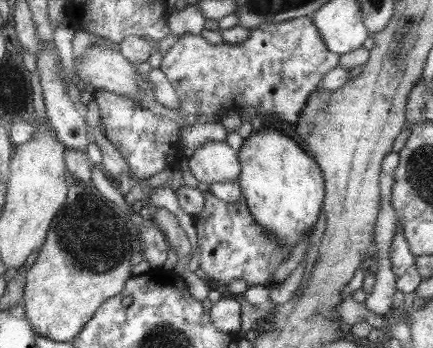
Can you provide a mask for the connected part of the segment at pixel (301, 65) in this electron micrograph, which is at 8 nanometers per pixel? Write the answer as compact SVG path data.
M301 16L281 23L264 23L251 29L251 37L241 44L211 45L205 37L183 34L162 59L160 69L179 95L179 113L187 124L217 122L217 113L223 109L241 112L247 106L254 107L264 123L273 115L295 125L299 110L306 105L309 93L317 89L326 74L339 63L339 55L327 51L315 23L310 16Z

